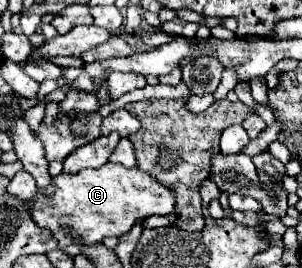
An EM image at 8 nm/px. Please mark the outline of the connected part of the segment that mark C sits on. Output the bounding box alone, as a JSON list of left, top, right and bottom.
[30,164,176,248]

